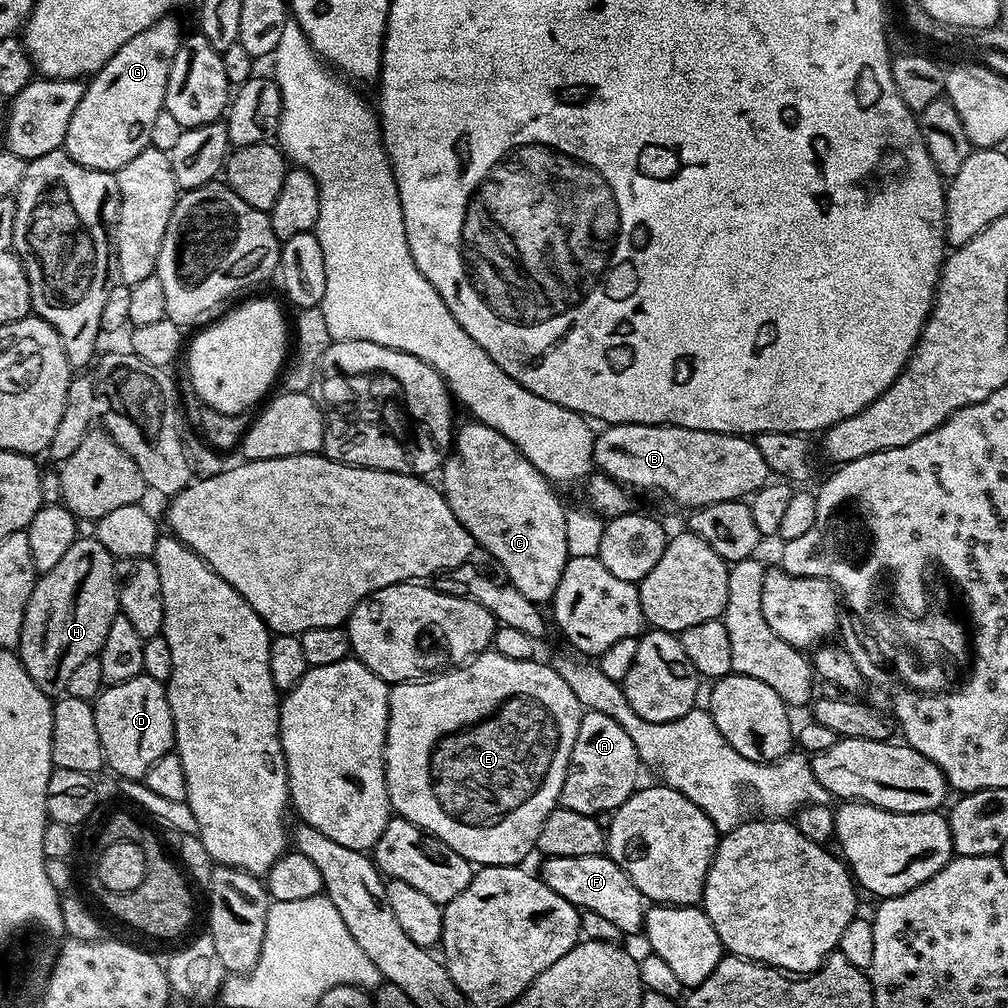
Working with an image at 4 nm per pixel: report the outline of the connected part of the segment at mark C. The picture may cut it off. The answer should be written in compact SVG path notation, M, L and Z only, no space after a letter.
M467 422L455 429L452 451L442 465L442 491L450 510L464 529L504 567L507 583L534 602L551 601L570 555L566 540L566 505L556 497L549 479L541 474L498 430L479 422Z

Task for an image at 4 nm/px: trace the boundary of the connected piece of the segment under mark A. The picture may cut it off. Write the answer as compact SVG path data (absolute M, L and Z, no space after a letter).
M585 711L572 747L566 776L560 791L560 804L566 810L597 817L600 811L615 812L637 791L636 775L642 772L640 755L630 742L630 734L606 714Z

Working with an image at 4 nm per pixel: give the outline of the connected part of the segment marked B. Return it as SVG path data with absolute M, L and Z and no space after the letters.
M613 424L603 430L592 446L595 467L603 475L640 492L661 492L684 510L751 497L770 480L766 458L747 436L662 424Z

